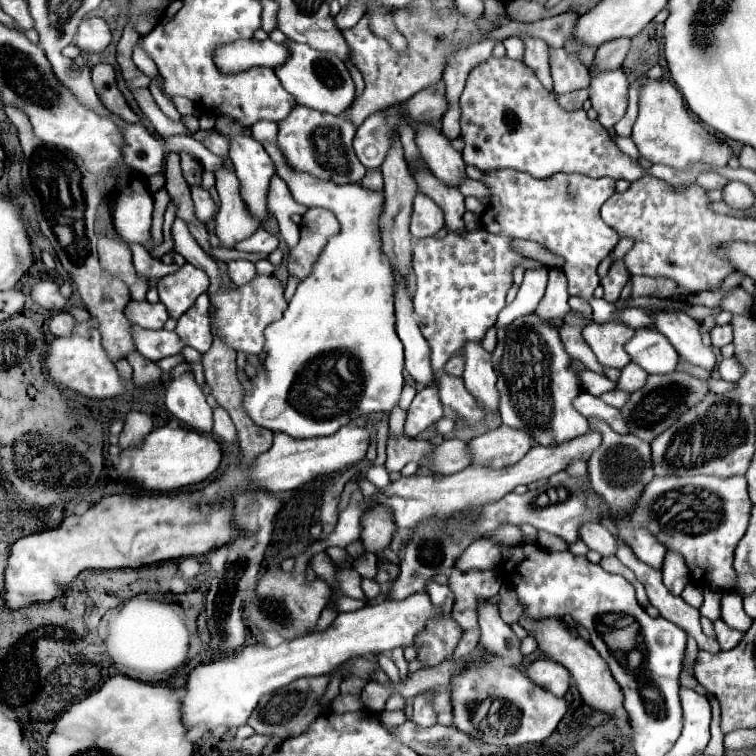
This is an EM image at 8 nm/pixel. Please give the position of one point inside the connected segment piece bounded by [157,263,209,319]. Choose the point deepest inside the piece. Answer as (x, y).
(178, 291)

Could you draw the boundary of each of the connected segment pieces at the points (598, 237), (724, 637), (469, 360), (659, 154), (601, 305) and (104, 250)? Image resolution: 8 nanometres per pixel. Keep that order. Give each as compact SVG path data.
M499 169L485 173L483 183L491 189L489 209L481 223L493 235L511 239L529 239L557 257L563 257L563 273L569 281L569 295L593 299L593 289L599 285L597 267L615 249L619 235L599 219L601 205L615 193L611 177L585 177L557 173L549 179L533 179L515 169Z
M717 619L715 623L713 623L713 627L715 627L715 633L717 633L717 641L719 641L719 645L721 645L721 649L733 649L737 643L739 643L739 639L743 637L743 633L741 631L735 631L735 629L729 629L721 619Z
M465 343L459 355L465 359L463 381L467 391L481 401L485 409L497 409L497 375L493 371L491 353L487 353L481 343Z
M645 77L639 95L639 115L633 125L633 135L639 155L645 157L649 163L661 163L673 167L675 171L685 171L693 163L705 163L713 167L725 167L731 159L731 147L725 141L709 135L703 125L691 119L681 93L669 81L655 81Z
M595 299L595 311L593 311L593 321L601 323L601 321L609 321L611 317L615 317L615 309L611 303L605 303L605 301L599 301Z
M99 237L97 249L99 249L101 267L119 275L129 285L131 297L135 301L145 301L145 293L149 287L147 287L147 281L137 277L135 267L131 263L131 251L129 251L127 243L125 241L113 241L107 237Z

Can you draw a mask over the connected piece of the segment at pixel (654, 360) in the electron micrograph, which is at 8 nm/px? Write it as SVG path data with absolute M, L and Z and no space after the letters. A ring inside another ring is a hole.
M639 329L635 337L625 345L631 361L637 363L649 375L665 375L677 369L679 355L675 347L655 329Z

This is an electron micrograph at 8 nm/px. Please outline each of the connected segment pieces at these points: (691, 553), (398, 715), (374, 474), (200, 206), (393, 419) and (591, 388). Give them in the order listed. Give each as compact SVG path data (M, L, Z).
M713 475L655 477L641 493L631 513L631 523L643 525L667 549L681 553L695 583L731 591L735 587L733 551L747 531L751 507L747 479L743 475L729 479Z
M383 711L381 713L381 723L385 723L387 727L397 727L397 725L405 723L405 720L403 711Z
M373 465L369 471L367 471L367 479L375 485L375 487L385 487L389 483L389 473L383 465Z
M193 185L191 193L193 193L193 203L195 203L195 215L203 223L207 223L215 215L215 201L211 199L209 191L203 189L203 185Z
M399 406L395 407L389 414L389 429L393 435L401 435L404 431L404 424L407 413Z
M588 369L582 371L580 377L583 389L595 396L614 390L617 386L616 382Z

